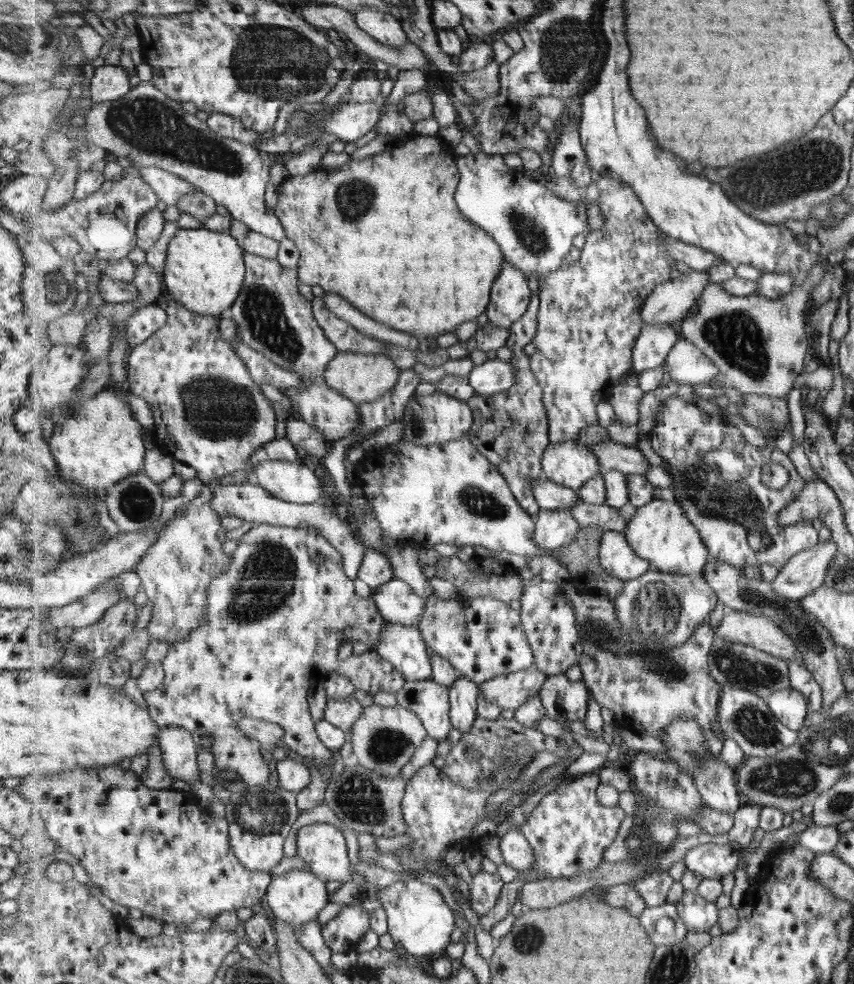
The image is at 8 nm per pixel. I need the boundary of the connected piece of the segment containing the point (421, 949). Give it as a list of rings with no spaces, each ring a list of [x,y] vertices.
[[[413,879],[409,882],[395,882],[381,889],[366,882],[361,887],[361,893],[369,900],[381,902],[387,914],[389,934],[409,952],[409,955],[417,958],[446,956],[445,948],[449,946],[451,932],[455,930],[455,916],[449,904],[445,902],[443,894],[435,886]]]

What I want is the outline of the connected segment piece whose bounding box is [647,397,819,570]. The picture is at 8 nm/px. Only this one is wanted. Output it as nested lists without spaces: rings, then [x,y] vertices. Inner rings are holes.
[[[672,397],[661,405],[657,423],[656,429],[647,434],[648,439],[653,450],[668,463],[665,470],[673,478],[675,501],[699,529],[714,559],[739,567],[769,564],[780,570],[792,557],[819,545],[819,530],[812,523],[801,522],[787,527],[780,525],[780,512],[806,488],[803,476],[799,476],[787,453],[753,446],[743,437],[743,430],[727,422],[720,422],[717,415],[709,415],[681,398]],[[765,463],[781,464],[789,472],[789,479],[782,489],[768,489],[761,483]]]

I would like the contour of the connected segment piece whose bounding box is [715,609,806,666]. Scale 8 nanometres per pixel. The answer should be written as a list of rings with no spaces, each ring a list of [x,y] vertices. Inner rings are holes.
[[[726,609],[715,631],[723,640],[755,646],[787,661],[797,659],[806,666],[787,631],[764,614],[757,616],[747,611]]]

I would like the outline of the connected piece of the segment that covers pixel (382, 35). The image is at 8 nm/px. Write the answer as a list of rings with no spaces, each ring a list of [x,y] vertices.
[[[363,8],[356,13],[356,21],[367,34],[383,44],[391,47],[409,44],[409,35],[403,28],[403,21],[387,11]]]

